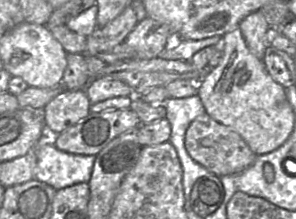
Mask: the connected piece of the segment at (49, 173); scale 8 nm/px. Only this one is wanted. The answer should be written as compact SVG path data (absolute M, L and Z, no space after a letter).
M51 140L41 141L36 152L38 162L33 180L44 182L57 191L78 183L89 183L96 156L61 151Z

